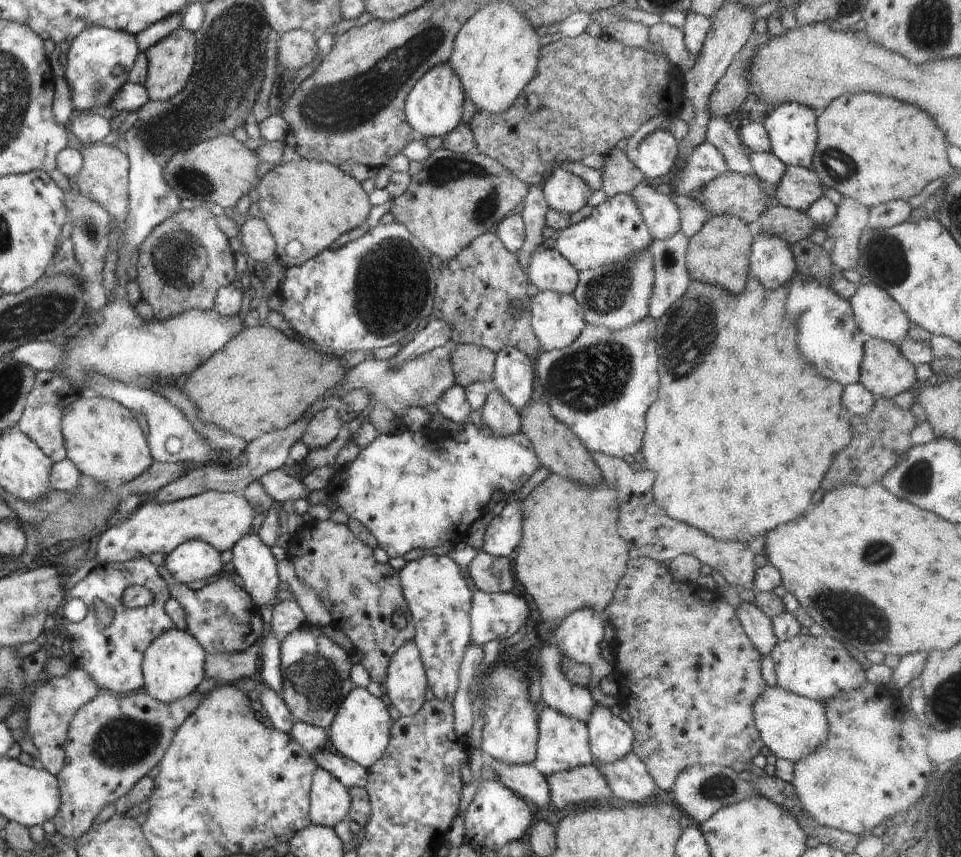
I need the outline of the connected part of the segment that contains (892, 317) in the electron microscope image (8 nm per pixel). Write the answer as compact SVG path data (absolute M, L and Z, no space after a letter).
M858 284L856 294L849 299L858 329L868 338L875 337L900 345L910 329L908 316L902 308L878 285Z

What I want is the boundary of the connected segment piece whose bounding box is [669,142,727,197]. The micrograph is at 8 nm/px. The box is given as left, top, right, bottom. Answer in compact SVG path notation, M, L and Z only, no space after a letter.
M709 143L695 147L687 156L683 170L674 178L669 178L672 194L694 197L706 184L727 171L722 154Z

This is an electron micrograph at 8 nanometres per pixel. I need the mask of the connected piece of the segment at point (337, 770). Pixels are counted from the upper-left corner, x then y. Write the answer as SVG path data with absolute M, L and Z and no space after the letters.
M324 747L322 750L315 752L312 757L318 767L330 772L348 790L351 787L366 787L367 770L360 764L341 756L331 747Z

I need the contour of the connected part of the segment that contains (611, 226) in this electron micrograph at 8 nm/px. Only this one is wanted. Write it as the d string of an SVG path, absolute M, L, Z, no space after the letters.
M631 194L608 197L606 202L591 210L592 213L586 219L558 232L556 241L551 243L576 268L576 271L626 261L649 251L654 240Z

